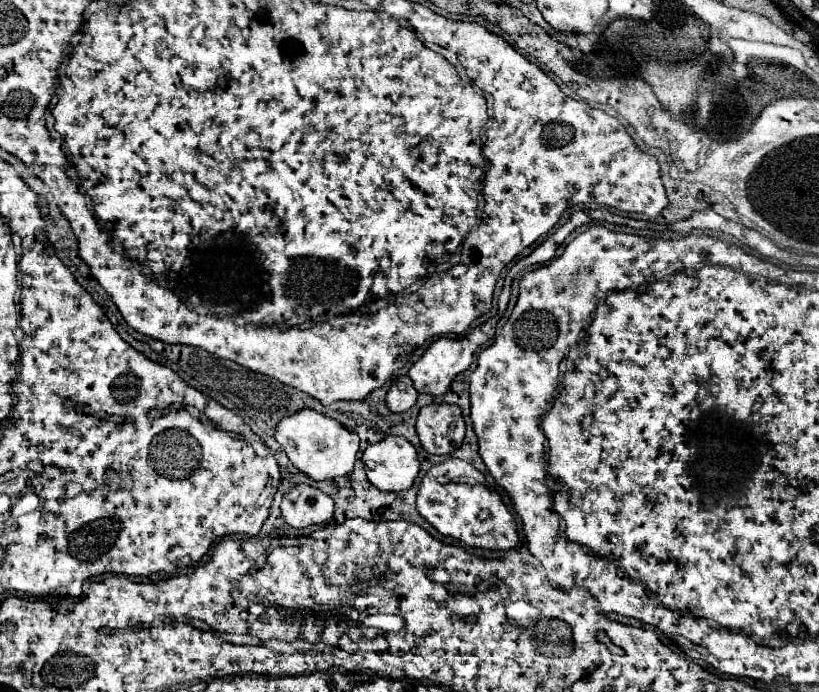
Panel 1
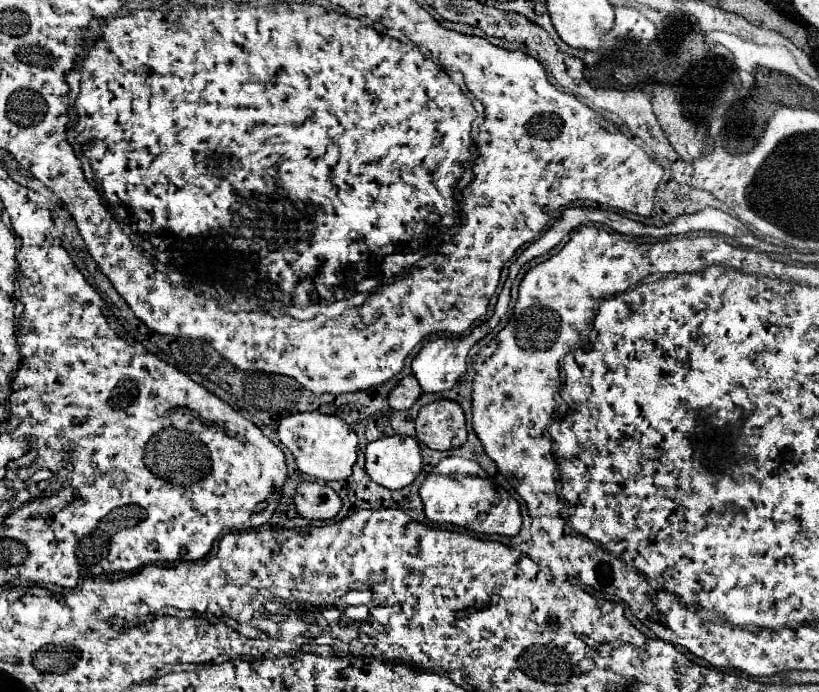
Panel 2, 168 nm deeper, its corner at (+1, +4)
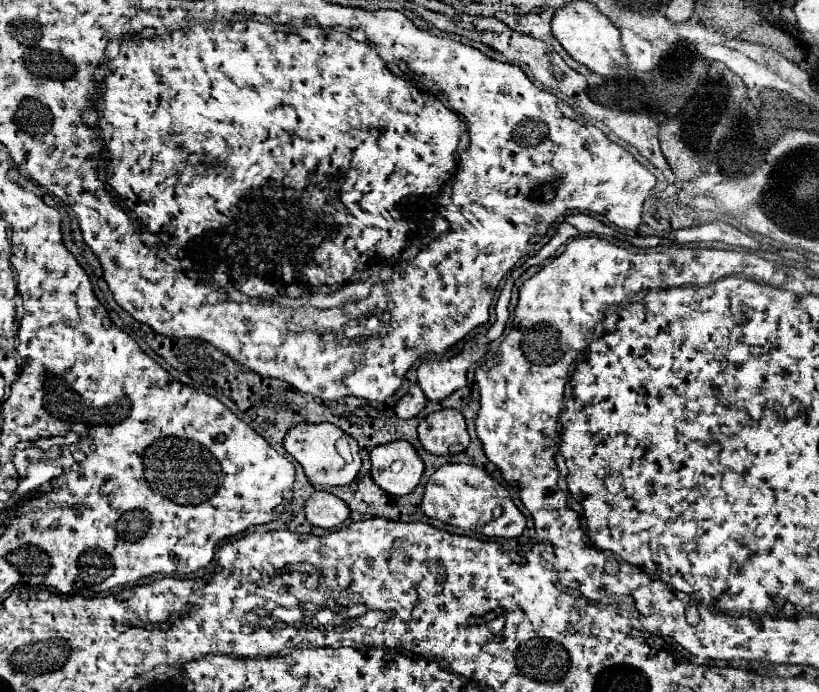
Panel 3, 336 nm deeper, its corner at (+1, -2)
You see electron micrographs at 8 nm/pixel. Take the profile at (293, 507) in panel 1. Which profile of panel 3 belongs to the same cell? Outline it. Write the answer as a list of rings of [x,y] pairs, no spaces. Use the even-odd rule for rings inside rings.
[[[312,492],[304,512],[308,522],[318,528],[334,528],[350,516],[348,504],[330,492]]]

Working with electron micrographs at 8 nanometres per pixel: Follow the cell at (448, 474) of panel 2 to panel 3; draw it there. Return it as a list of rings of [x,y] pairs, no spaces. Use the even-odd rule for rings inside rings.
[[[444,464],[442,468],[438,468],[426,484],[422,510],[430,518],[438,518],[446,524],[484,536],[516,538],[526,526],[524,514],[516,508],[504,486],[500,486],[482,468],[472,464]]]

